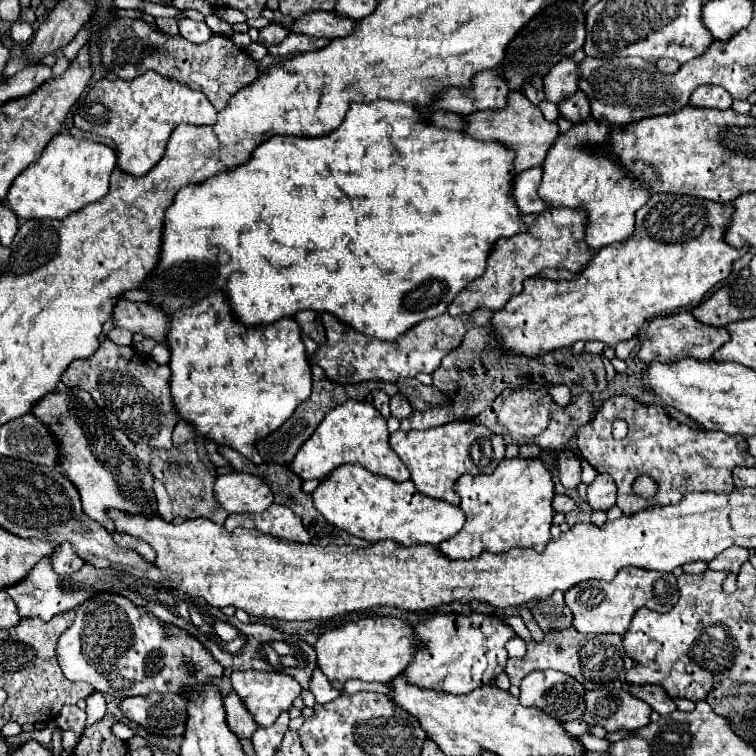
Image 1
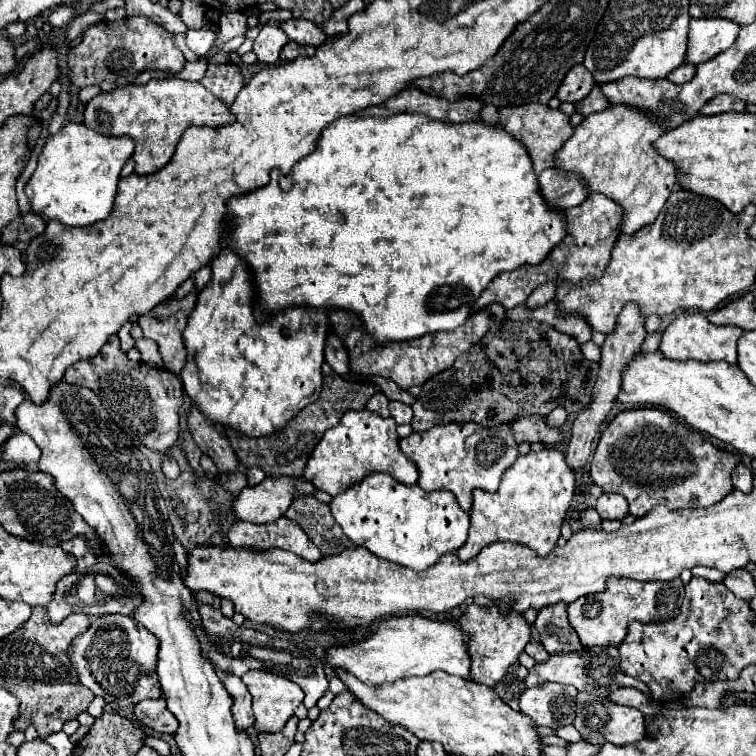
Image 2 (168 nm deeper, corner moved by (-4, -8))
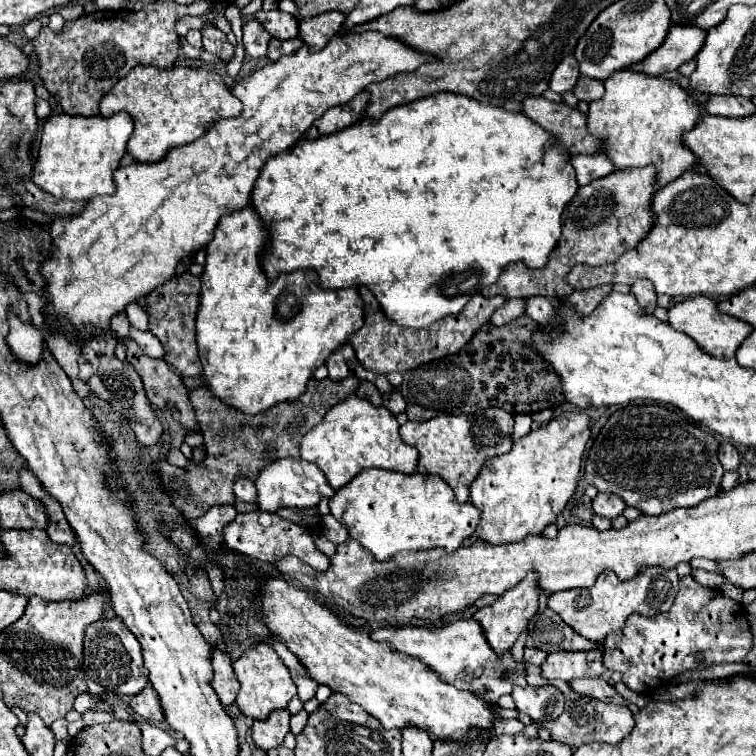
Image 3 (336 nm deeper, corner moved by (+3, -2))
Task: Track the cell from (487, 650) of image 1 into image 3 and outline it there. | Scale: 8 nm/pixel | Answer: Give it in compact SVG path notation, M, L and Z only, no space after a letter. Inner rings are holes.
M530 571L526 575L526 579L522 579L514 589L510 589L508 593L504 593L502 597L498 597L494 601L494 605L478 609L474 613L474 619L484 627L486 639L490 643L490 647L502 655L504 651L510 651L514 641L518 639L518 635L528 627L530 617L538 611L538 597L540 597L540 585L538 585L538 573Z

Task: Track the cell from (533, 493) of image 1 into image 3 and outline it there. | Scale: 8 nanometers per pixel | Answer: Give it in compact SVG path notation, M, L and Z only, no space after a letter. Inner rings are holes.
M566 411L560 413L556 419L552 419L550 423L514 441L508 453L486 459L482 465L484 469L480 469L480 475L470 485L470 501L482 511L480 523L470 539L472 541L484 539L486 543L492 545L516 543L522 541L526 535L540 535L540 531L548 523L556 523L556 517L560 515L560 511L566 507L566 503L576 491L580 477L580 463L588 439L590 439L590 417L582 411Z

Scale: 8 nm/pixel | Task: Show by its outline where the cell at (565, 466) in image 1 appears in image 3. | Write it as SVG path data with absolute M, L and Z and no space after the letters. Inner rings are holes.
M636 281L632 285L632 293L636 295L638 303L646 309L646 313L654 313L656 309L656 291L652 281Z

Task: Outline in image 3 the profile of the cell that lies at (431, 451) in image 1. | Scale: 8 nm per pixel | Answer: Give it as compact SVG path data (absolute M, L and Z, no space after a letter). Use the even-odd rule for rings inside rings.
M488 407L470 415L440 415L422 423L408 421L400 427L400 437L420 451L418 471L424 475L440 475L454 489L456 499L466 503L470 499L470 483L476 479L484 459L510 451L512 427L512 413L500 407Z

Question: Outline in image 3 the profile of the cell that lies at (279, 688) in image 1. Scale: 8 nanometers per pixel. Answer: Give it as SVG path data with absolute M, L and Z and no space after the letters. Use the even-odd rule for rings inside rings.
M270 641L258 643L252 649L248 649L238 661L234 661L234 673L240 683L240 691L236 697L236 705L240 711L250 719L266 719L270 711L282 709L288 705L292 697L296 697L296 685L282 663L282 659L276 655Z

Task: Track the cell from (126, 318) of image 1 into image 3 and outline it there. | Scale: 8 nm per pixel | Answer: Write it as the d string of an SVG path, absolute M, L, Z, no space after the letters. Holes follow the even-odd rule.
M184 273L184 277L170 279L148 295L150 331L164 345L168 365L172 365L184 377L198 377L202 373L202 363L196 345L196 313L200 305L200 285L202 285L200 277L192 273Z

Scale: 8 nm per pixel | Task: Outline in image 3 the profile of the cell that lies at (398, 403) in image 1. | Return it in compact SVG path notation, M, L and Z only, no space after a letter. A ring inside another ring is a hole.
M388 391L382 395L382 399L384 399L384 407L390 409L394 415L402 413L406 409L406 401L402 399L402 395L398 391Z

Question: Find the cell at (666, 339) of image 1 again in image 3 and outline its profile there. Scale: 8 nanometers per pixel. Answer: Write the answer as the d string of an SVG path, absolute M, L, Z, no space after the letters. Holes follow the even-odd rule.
M690 297L682 303L676 303L668 309L668 323L682 333L688 333L708 355L714 355L718 359L730 359L734 357L740 343L752 333L752 325L748 325L742 319L736 319L732 315L724 315L718 311L718 301L710 297Z

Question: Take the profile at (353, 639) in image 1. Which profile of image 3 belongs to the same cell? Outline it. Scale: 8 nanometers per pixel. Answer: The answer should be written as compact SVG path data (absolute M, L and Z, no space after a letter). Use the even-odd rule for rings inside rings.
M460 619L440 629L428 627L380 627L372 633L374 641L388 641L394 649L420 659L428 669L438 673L444 683L458 689L470 691L476 697L496 703L502 695L512 693L514 685L526 687L526 667L524 661L514 661L512 653L496 655L486 641L484 629L476 619Z

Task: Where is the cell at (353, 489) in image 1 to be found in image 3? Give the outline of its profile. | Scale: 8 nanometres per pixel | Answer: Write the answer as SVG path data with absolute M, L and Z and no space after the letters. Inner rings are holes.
M364 469L358 473L344 489L338 489L330 499L332 515L348 529L350 539L360 541L378 561L390 559L400 551L418 551L418 549L436 549L444 547L448 551L458 549L464 539L468 539L478 521L480 511L472 503L458 503L454 497L452 487L440 475L422 475L414 471L412 475L396 473L396 471L382 471L382 469Z

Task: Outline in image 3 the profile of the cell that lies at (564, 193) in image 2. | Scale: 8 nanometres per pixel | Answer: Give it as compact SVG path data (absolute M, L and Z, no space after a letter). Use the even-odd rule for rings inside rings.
M594 153L594 155L574 155L572 165L576 169L578 185L588 185L594 179L606 177L614 171L614 165L606 153Z

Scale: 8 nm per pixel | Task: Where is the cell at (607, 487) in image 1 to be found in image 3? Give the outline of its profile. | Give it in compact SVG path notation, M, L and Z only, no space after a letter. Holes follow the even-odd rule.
M598 493L596 499L592 501L592 509L596 515L606 517L606 519L614 519L618 515L622 515L622 511L626 509L624 501L620 501L620 497L616 497L614 493Z

